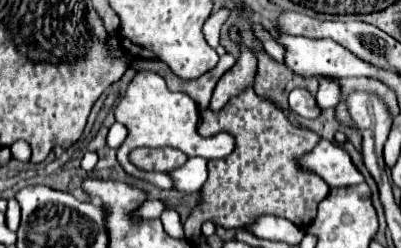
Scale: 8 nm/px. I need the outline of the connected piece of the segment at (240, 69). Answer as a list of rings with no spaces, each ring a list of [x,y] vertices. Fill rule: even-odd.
[[[242,49],[242,55],[240,55],[234,66],[218,81],[208,109],[210,111],[222,109],[228,103],[230,97],[240,95],[246,89],[246,85],[255,83],[255,77],[256,57],[248,49]]]

